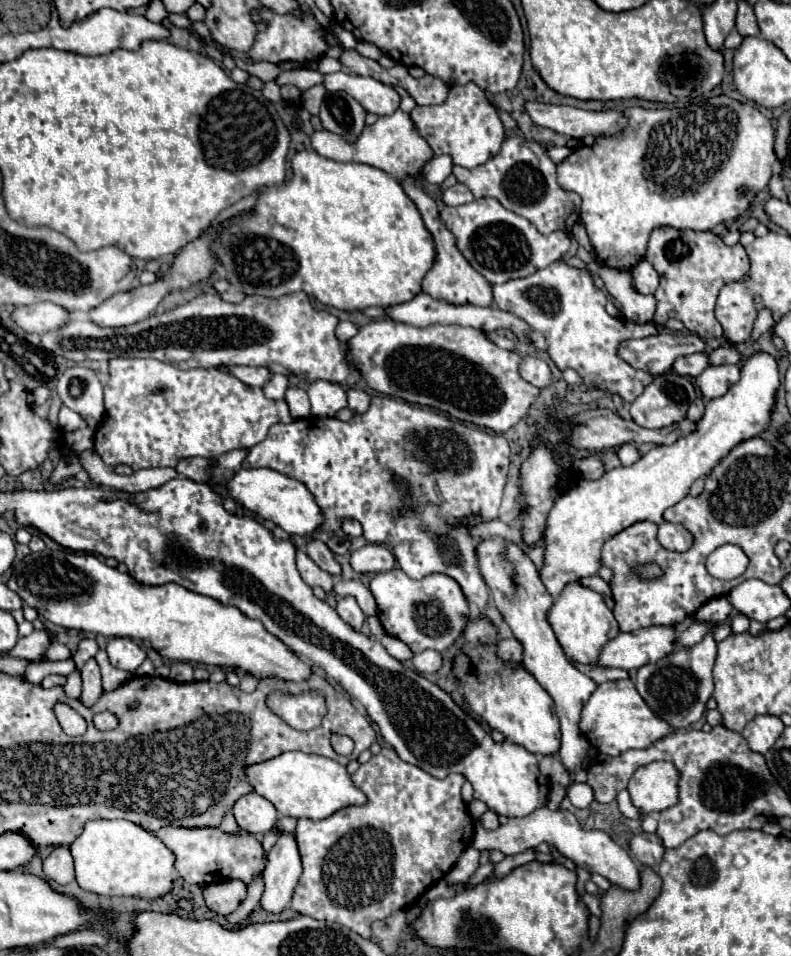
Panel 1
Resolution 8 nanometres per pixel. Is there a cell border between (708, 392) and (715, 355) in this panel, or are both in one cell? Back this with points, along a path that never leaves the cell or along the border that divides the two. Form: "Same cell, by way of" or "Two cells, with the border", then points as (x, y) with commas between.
Two cells, with the border (709, 365), (718, 366), (739, 364)

